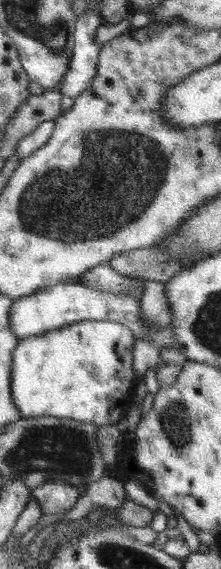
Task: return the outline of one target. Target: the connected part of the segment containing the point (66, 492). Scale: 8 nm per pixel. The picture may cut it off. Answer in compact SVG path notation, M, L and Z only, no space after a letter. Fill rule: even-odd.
M50 481L31 489L31 497L39 503L42 514L54 515L60 511L70 511L81 492L81 488L69 483Z

